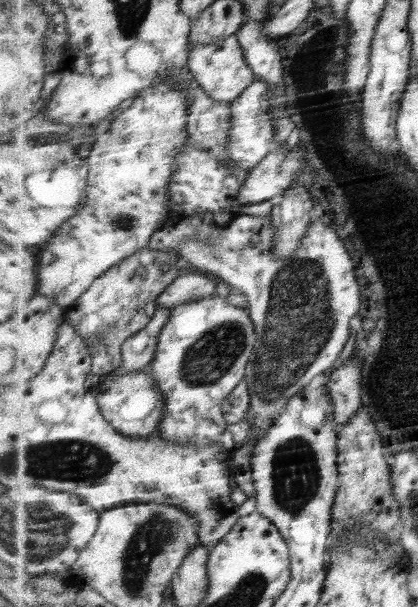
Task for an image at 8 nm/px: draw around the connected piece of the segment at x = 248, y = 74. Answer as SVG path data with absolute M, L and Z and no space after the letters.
M236 35L223 38L214 44L193 44L189 60L190 68L193 70L202 88L221 104L235 101L240 98L249 86L257 81L257 74L246 60L245 48L241 45L240 37Z

